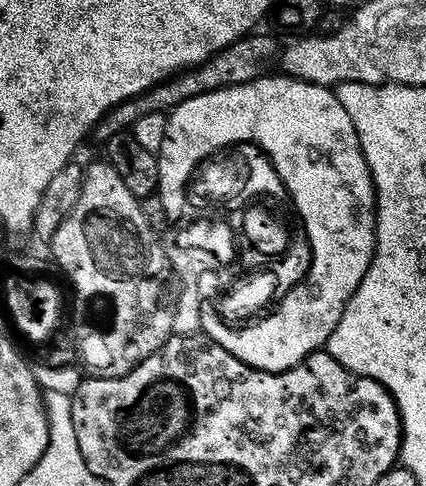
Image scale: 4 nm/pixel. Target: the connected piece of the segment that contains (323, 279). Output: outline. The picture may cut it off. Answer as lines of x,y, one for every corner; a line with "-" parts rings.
262,74
246,84
187,98
187,102
175,106
168,113
167,138
163,138
163,146
157,153
159,182
156,195
161,196
166,221
172,222
180,217
180,210
184,207
182,188
185,177
206,152
220,147
225,141
245,137
261,140
261,144
273,152
273,160
277,160
281,176
289,180
289,188
293,188
293,196
297,196
297,204
301,204
301,211
308,221
310,237
313,237
316,249
313,273
303,287
297,288
297,292
281,304
281,312
276,312
273,319
265,320
265,324
257,324
257,328
249,328
249,332
228,332
221,328
216,307
205,306
201,309
200,331
253,368
262,368
264,372
284,372
286,368
294,368
328,341
363,274
367,274
373,260
373,246
377,242
377,193
373,191
373,175
369,173
365,155
359,146
355,126
339,102
336,91
332,87
297,80
286,74
269,75

